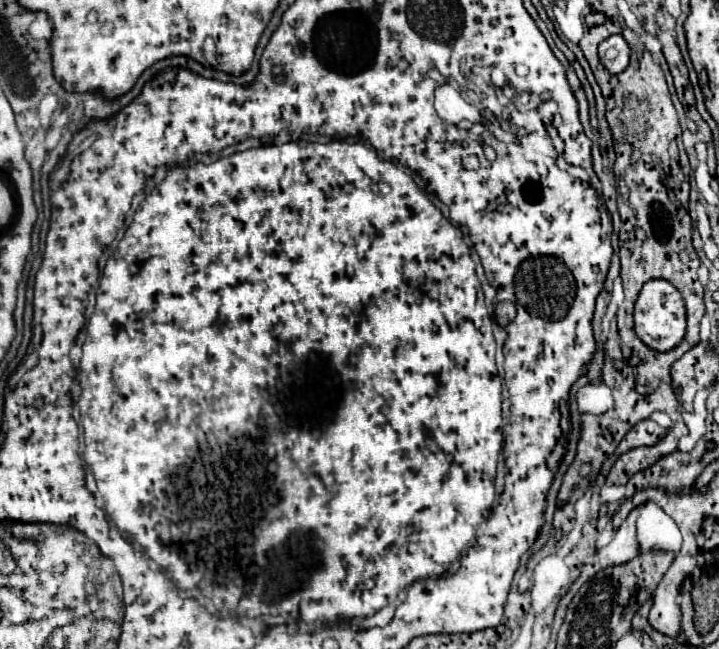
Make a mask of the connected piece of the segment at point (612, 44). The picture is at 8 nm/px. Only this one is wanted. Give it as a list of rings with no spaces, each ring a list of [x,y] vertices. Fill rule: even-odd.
[[[610,35],[606,41],[602,41],[598,45],[598,53],[600,53],[602,65],[610,73],[620,73],[628,67],[630,47],[628,47],[628,43],[624,41],[622,35]]]

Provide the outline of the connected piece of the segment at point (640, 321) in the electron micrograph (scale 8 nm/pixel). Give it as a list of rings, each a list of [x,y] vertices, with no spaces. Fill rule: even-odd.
[[[650,279],[634,305],[634,329],[636,335],[654,351],[670,351],[676,347],[686,329],[686,311],[684,311],[684,299],[680,291],[666,279]]]

